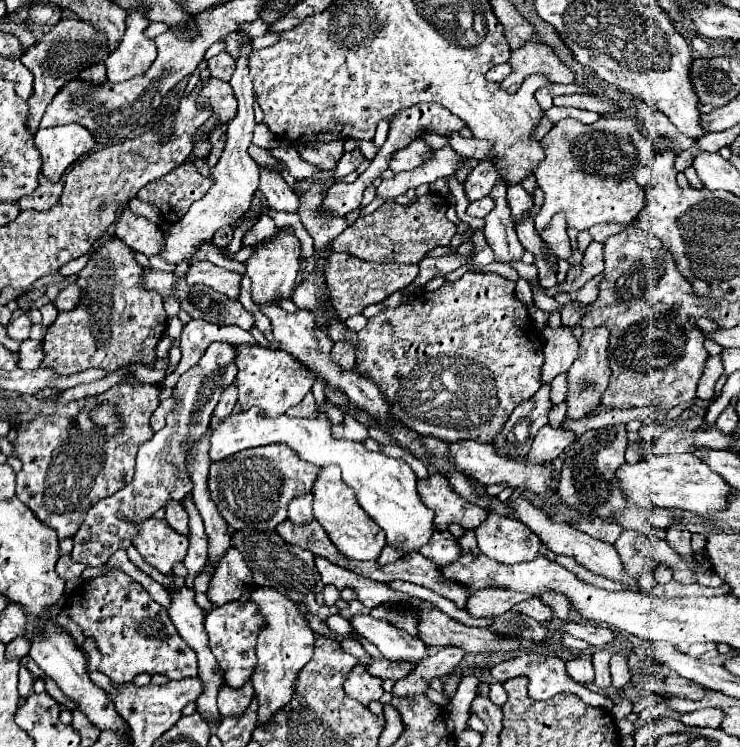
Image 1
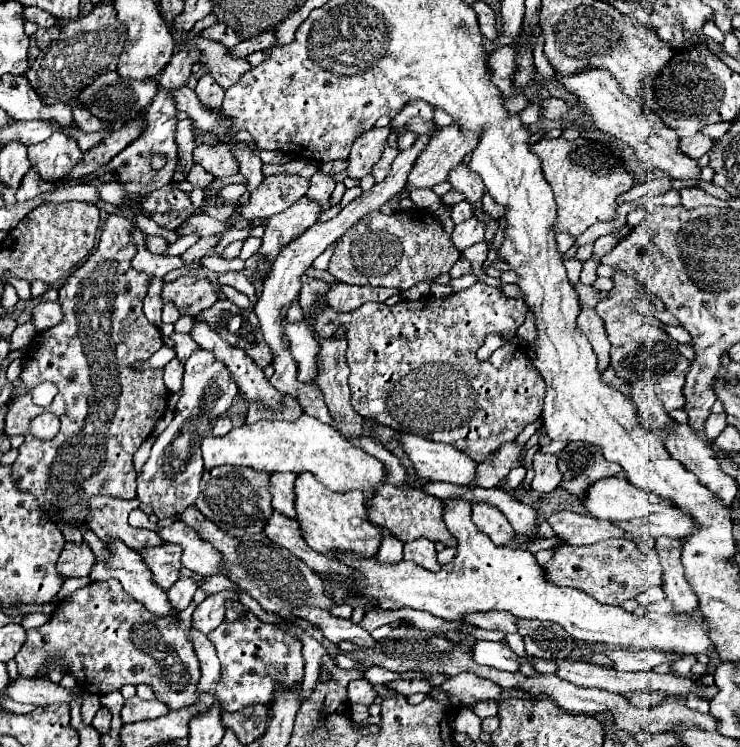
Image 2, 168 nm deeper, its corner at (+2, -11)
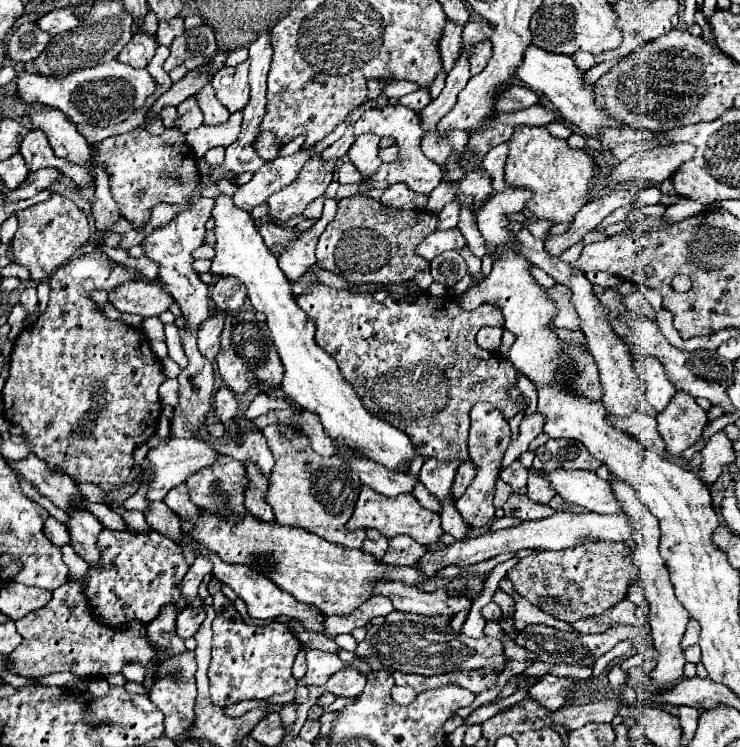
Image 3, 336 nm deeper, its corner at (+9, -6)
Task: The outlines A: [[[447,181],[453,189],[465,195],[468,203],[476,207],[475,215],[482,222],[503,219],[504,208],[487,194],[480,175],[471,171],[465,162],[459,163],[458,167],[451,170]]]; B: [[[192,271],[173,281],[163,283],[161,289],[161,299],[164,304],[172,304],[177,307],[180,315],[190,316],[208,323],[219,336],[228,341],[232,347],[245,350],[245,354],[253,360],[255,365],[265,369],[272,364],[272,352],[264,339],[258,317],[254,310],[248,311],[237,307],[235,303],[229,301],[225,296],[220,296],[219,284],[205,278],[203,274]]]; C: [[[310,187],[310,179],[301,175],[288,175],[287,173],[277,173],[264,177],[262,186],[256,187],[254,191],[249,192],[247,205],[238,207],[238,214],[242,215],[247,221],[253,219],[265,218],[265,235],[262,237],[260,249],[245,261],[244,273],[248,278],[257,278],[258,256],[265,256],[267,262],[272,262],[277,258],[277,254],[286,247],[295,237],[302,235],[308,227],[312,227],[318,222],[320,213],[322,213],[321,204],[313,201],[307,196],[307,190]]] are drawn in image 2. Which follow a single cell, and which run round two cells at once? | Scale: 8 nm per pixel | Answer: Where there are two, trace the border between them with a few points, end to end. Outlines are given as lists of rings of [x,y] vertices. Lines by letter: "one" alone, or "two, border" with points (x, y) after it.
A: two, border (486, 192), (480, 197), (480, 204), (481, 208), (492, 219)
B: two, border (220, 297), (204, 309), (197, 318)
C: two, border (306, 194), (298, 198), (286, 209), (271, 214), (266, 218)

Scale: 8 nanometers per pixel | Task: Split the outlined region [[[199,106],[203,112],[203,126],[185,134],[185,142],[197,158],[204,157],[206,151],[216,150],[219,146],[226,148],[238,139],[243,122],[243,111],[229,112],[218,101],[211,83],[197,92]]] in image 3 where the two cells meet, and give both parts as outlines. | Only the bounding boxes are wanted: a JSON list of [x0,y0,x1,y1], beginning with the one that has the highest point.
[[196,82,231,127],[185,111,243,158]]

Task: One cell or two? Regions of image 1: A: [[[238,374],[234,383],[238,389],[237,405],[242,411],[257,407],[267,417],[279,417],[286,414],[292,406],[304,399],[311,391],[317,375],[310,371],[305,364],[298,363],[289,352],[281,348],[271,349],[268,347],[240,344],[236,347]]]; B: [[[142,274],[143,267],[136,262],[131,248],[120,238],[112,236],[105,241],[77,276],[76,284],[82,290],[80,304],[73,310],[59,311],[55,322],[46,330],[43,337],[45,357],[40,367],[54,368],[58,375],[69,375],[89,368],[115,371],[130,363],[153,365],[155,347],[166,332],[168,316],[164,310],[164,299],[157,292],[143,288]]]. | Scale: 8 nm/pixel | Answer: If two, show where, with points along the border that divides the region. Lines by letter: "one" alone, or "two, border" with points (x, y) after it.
A: one
B: one

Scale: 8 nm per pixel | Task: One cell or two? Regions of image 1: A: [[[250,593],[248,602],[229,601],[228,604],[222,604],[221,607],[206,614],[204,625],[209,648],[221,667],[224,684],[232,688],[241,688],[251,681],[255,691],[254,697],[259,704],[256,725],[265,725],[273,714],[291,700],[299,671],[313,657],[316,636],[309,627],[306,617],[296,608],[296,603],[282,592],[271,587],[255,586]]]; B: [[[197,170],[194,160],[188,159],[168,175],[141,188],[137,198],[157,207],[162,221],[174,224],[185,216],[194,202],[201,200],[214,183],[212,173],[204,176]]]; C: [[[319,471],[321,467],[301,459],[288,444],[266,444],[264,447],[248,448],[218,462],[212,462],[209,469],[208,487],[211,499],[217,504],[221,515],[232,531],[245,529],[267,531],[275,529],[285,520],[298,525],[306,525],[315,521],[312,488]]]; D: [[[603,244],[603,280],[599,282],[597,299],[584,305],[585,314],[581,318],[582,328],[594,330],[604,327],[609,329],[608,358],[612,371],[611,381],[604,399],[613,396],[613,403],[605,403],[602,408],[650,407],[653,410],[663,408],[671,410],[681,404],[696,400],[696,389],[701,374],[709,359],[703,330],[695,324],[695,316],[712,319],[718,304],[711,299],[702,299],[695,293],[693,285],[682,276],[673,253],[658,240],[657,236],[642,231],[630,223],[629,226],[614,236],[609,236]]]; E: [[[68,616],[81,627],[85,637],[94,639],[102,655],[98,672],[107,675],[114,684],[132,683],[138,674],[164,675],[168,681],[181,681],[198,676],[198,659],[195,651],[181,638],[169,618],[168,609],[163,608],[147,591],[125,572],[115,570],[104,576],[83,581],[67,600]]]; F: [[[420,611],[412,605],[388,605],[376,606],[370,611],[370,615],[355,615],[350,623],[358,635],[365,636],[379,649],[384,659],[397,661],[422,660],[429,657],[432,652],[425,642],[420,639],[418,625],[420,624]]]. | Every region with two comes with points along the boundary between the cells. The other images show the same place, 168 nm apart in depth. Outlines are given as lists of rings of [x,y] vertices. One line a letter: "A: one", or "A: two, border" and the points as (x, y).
A: two, border (249, 601), (256, 606), (264, 622), (257, 634), (257, 661), (250, 680)
B: one
C: two, border (311, 493), (306, 492), (296, 496), (288, 504), (288, 519)
D: one
E: one
F: two, border (369, 615), (386, 619), (396, 627), (404, 629), (412, 637), (419, 639)

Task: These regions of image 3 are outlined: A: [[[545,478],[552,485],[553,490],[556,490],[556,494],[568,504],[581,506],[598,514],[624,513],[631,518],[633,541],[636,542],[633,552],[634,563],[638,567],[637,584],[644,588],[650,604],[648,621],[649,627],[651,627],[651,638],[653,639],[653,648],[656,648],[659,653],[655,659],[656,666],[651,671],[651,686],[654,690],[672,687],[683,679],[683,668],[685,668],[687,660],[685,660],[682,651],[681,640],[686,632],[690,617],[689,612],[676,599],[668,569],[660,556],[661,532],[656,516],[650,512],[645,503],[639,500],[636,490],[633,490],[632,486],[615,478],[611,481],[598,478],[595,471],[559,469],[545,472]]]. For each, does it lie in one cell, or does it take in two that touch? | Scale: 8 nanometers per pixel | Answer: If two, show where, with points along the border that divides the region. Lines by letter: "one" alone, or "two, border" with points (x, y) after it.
A: two, border (611, 481), (613, 493), (620, 502), (623, 512)

